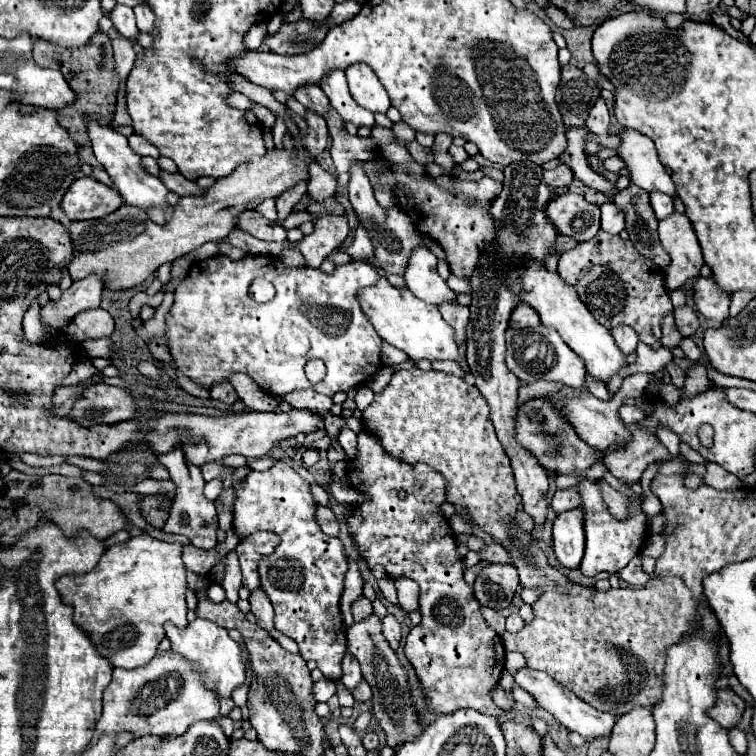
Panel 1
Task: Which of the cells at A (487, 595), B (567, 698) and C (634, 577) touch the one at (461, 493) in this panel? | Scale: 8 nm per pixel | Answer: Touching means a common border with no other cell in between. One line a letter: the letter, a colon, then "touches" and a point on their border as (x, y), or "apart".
A: touches (517, 573)
B: touches (571, 690)
C: touches (642, 586)

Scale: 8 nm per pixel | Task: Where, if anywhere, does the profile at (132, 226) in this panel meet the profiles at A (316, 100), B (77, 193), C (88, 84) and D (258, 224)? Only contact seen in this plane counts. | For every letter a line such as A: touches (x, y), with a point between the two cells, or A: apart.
A: touches (316, 112)
B: touches (98, 218)
C: apart
D: touches (240, 214)

